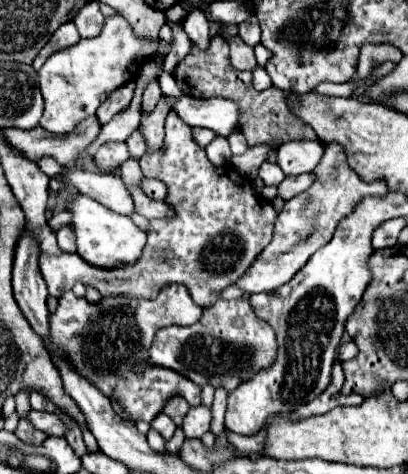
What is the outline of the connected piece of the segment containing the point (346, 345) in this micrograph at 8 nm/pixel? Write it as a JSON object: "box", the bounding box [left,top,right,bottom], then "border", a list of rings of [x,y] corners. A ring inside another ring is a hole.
{"box":[337,342,359,362],"border":[[[343,342],[343,344],[339,346],[339,354],[337,354],[337,358],[339,358],[341,362],[347,362],[347,360],[355,358],[357,352],[359,352],[357,344],[353,344],[353,342]]]}

